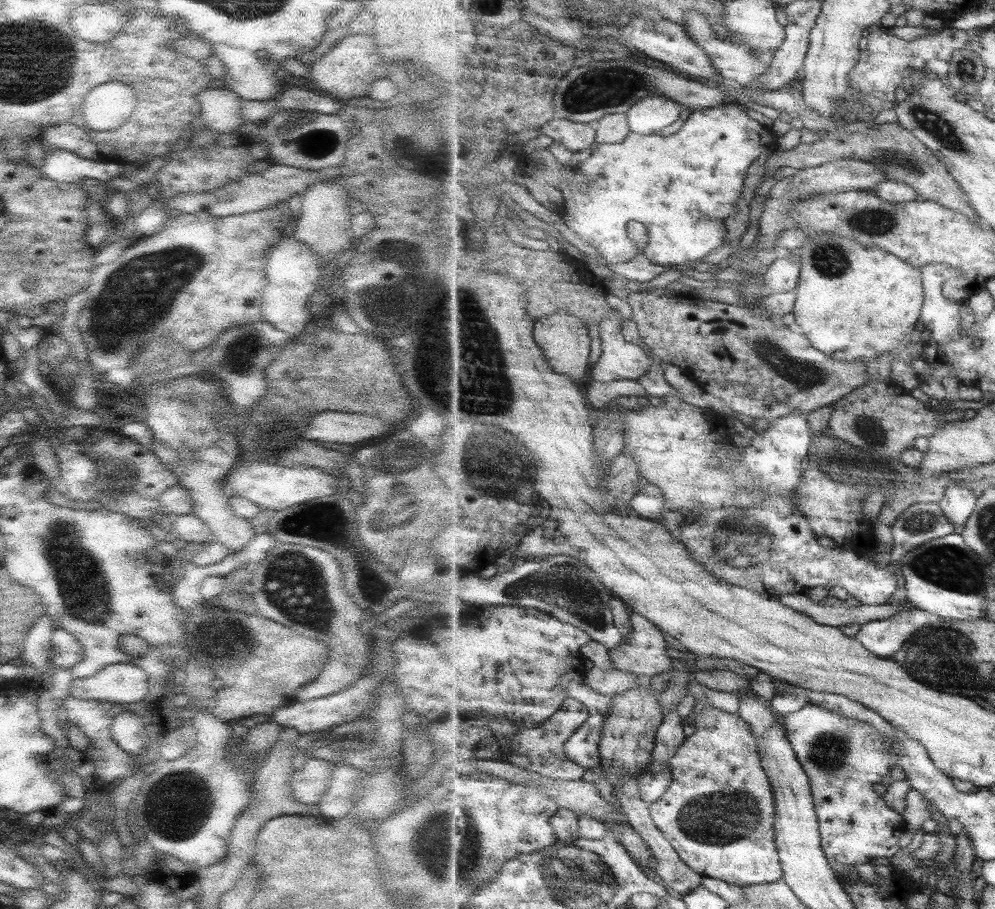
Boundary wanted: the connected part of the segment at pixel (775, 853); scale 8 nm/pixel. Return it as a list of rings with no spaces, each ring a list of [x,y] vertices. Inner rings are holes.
[[[697,700],[697,704],[695,704],[689,718],[690,725],[695,727],[695,730],[692,736],[685,739],[685,742],[679,747],[676,755],[669,762],[669,766],[671,766],[671,775],[673,775],[673,780],[671,781],[669,788],[657,802],[650,805],[650,813],[654,823],[667,837],[667,840],[673,845],[673,848],[679,853],[683,862],[704,877],[716,878],[743,887],[754,884],[769,884],[781,880],[784,875],[784,870],[778,844],[776,843],[776,800],[770,778],[767,776],[765,770],[763,770],[761,756],[759,756],[758,740],[752,733],[751,725],[746,720],[743,720],[738,713],[730,714],[724,712],[701,700]]]

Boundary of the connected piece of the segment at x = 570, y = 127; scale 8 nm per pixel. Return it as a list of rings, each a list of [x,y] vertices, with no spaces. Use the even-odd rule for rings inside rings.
[[[555,118],[538,126],[540,132],[551,137],[554,143],[569,148],[573,153],[587,150],[596,143],[596,130],[589,123]]]

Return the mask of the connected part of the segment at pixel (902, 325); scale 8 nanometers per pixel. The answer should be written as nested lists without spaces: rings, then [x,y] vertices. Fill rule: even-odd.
[[[834,232],[805,240],[796,252],[801,256],[802,269],[793,312],[795,328],[801,331],[815,348],[835,360],[864,362],[870,370],[877,368],[877,360],[881,354],[890,352],[894,356],[889,372],[891,381],[909,392],[919,387],[926,378],[913,368],[915,356],[911,352],[911,336],[915,332],[915,324],[922,318],[925,300],[922,269],[915,268],[878,246],[867,248],[857,240],[843,238]]]

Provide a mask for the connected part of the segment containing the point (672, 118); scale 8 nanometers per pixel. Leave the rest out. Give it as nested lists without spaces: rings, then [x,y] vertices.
[[[646,96],[626,112],[630,132],[641,135],[659,134],[663,128],[679,120],[684,108],[682,104],[664,96]]]

